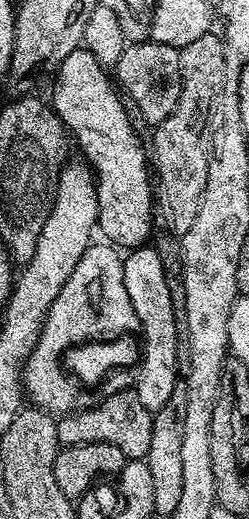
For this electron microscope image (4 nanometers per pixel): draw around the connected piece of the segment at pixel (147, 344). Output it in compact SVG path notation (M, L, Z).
M144 244L134 247L124 257L125 292L129 292L129 300L133 300L133 312L137 312L139 321L138 333L141 337L141 357L137 363L139 375L134 375L133 388L137 392L137 400L145 404L152 412L159 410L173 396L176 386L181 382L181 371L177 364L177 320L173 320L173 296L169 296L169 284L165 284L165 268L161 268L161 256L154 245Z

